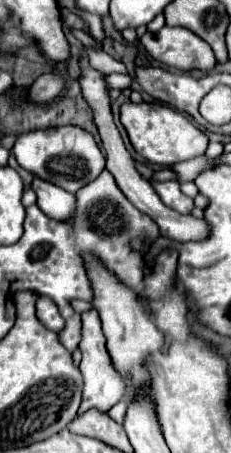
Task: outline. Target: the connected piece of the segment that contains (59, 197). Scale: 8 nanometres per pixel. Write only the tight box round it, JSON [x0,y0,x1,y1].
[32,179,76,223]

